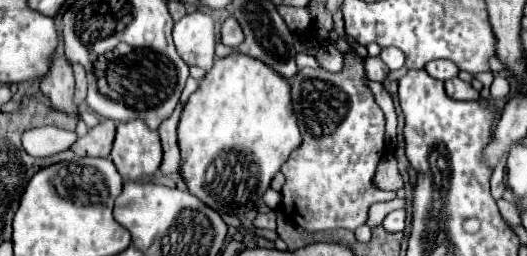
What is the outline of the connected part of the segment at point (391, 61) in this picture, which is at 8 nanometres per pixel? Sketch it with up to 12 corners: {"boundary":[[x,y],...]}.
{"boundary":[[383,49],[379,55],[389,69],[401,69],[405,55],[401,49]]}

